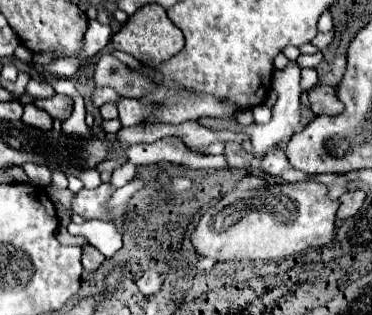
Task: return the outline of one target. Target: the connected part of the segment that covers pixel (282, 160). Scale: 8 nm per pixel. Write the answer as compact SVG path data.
M269 149L265 155L255 157L253 165L257 165L257 169L261 169L269 175L279 175L283 169L289 167L289 161L281 149Z

